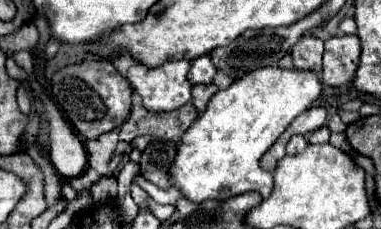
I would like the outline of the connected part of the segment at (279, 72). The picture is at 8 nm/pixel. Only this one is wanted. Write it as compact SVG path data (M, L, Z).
M262 67L262 69L258 69L258 71L252 71L250 75L234 81L228 89L218 91L218 93L208 101L206 111L204 111L204 113L188 127L188 131L182 135L182 141L180 141L180 145L178 145L178 155L176 155L176 159L174 159L174 165L170 167L170 183L172 183L190 203L202 203L202 201L206 201L206 199L230 199L230 195L240 195L240 193L246 193L246 191L256 191L256 193L262 195L262 199L266 199L266 197L270 195L272 187L274 187L274 181L272 181L272 173L260 167L260 159L262 159L262 155L274 145L274 141L286 131L286 127L288 127L300 113L304 113L306 109L310 109L312 101L316 101L316 99L320 97L320 91L322 91L322 85L320 85L320 81L318 81L318 75L316 75L314 71L298 71L298 69L292 69L292 71L290 71L290 69Z

